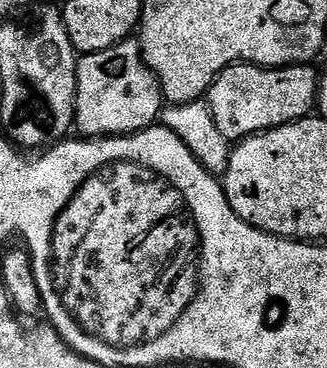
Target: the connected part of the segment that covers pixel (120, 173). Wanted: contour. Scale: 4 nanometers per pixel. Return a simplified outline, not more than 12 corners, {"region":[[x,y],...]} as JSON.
{"region":[[108,159],[48,231],[68,323],[158,341],[200,285],[196,211]]}

